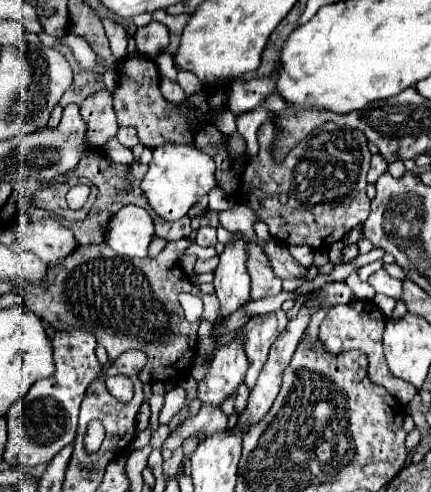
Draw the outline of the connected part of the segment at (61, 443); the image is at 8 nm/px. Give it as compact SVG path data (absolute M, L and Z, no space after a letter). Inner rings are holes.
M51 331L53 355L55 355L55 375L37 381L29 393L11 405L7 411L7 443L3 459L13 467L35 467L39 463L49 463L65 445L75 439L79 405L85 397L89 383L101 373L101 363L95 355L95 337L87 331L55 333Z

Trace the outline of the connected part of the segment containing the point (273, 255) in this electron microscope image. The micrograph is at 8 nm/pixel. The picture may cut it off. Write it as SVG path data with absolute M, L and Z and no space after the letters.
M267 241L265 249L263 249L271 261L271 267L275 271L277 277L281 279L303 279L307 275L307 267L303 267L299 261L295 261L289 251L287 245L283 245L283 241Z

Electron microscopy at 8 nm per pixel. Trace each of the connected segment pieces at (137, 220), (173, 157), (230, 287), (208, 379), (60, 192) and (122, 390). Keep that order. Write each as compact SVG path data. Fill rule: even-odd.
M125 205L107 229L105 241L109 247L125 257L147 257L149 243L155 235L155 223L147 209L139 205Z
M163 143L153 149L153 159L149 163L149 171L141 181L141 189L145 191L149 205L167 221L177 221L187 211L215 187L215 161L211 155L203 153L193 145L175 145Z
M235 233L231 245L219 255L219 265L215 269L215 295L221 301L221 315L237 311L249 301L249 273L247 273L247 241L243 233Z
M239 329L229 343L215 351L207 375L199 381L197 399L219 405L245 381L247 367L247 355L243 353L243 333Z
M73 177L73 179L65 181L65 183L51 185L51 187L47 187L47 189L37 191L37 193L35 193L35 205L37 205L37 207L43 207L43 209L49 209L49 211L53 211L53 213L57 213L57 215L61 215L61 217L65 217L65 219L69 219L69 221L81 221L81 219L87 217L87 213L89 213L91 206L96 201L97 194L98 189L92 183L85 181L85 179L75 179L75 177ZM77 183L87 183L87 186L91 189L91 194L82 209L71 211L71 209L67 207L65 195L67 195L67 191L69 191L73 185L77 185Z
M116 375L107 378L108 391L117 400L126 403L130 401L134 395L134 387L132 381L124 375Z

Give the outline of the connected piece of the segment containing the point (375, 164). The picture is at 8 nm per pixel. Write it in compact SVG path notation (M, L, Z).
M373 153L371 155L371 169L369 169L369 175L367 175L367 181L369 183L375 183L379 179L381 173L385 173L389 167L389 163L379 155L379 153Z

